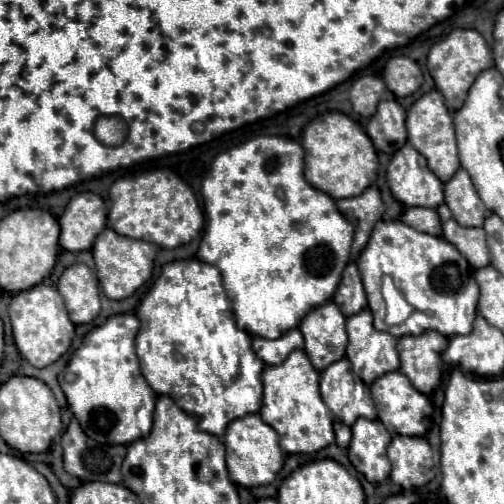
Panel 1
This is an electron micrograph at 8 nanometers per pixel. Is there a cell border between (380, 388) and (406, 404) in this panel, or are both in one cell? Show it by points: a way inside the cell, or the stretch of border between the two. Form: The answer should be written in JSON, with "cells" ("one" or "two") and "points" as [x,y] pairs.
{"cells":"one","points":[[391,397]]}

